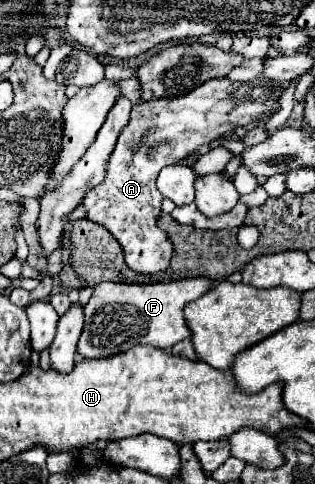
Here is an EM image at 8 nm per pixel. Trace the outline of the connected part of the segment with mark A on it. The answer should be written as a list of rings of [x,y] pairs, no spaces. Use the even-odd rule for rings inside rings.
[[[214,79],[214,81],[206,81],[204,85],[196,87],[194,91],[176,97],[176,99],[152,99],[152,101],[144,101],[140,105],[132,107],[132,117],[128,127],[122,129],[116,149],[110,155],[110,163],[108,163],[108,173],[104,177],[104,181],[94,187],[82,201],[82,205],[88,209],[86,219],[106,227],[116,241],[122,245],[124,249],[124,259],[126,265],[138,273],[158,273],[158,271],[166,271],[170,267],[170,259],[174,255],[172,243],[166,237],[166,233],[156,225],[156,217],[160,215],[160,205],[162,205],[162,193],[156,189],[156,177],[158,173],[168,167],[178,163],[182,157],[188,157],[194,153],[194,149],[198,145],[206,145],[230,131],[234,131],[236,127],[246,127],[250,123],[258,123],[262,119],[266,119],[268,115],[276,113],[280,109],[280,97],[286,91],[286,83],[276,83],[270,79],[254,79],[254,81],[230,81],[230,79]]]

